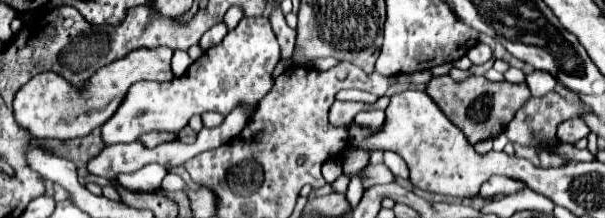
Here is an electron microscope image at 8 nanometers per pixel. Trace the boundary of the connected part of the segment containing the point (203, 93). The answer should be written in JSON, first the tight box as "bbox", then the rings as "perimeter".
{"bbox":[101,17,279,143],"perimeter":[[[243,17],[239,25],[229,31],[221,43],[207,49],[185,71],[185,75],[167,83],[139,81],[137,85],[131,85],[117,113],[101,127],[103,143],[131,143],[147,131],[177,133],[187,125],[191,115],[201,115],[205,111],[227,115],[237,105],[241,105],[241,101],[253,101],[253,105],[259,105],[261,97],[265,97],[265,93],[269,93],[275,83],[275,79],[271,77],[279,61],[279,43],[275,39],[269,19]]]}

